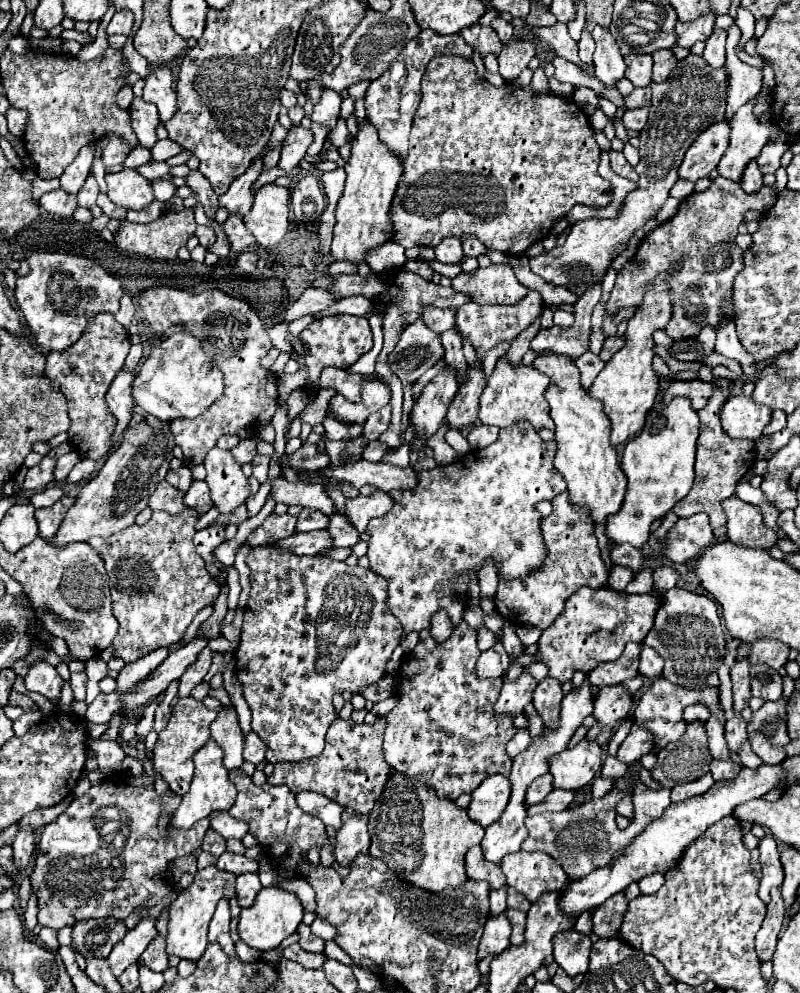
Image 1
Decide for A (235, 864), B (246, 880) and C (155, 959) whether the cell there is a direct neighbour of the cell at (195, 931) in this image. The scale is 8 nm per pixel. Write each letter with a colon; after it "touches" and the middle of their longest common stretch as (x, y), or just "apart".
A: touches (225, 870)
B: touches (234, 885)
C: touches (165, 947)

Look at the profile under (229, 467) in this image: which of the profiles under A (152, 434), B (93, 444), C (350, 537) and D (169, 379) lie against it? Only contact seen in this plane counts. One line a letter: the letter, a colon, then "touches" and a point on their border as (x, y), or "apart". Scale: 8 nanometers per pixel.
A: apart
B: apart
C: apart
D: apart

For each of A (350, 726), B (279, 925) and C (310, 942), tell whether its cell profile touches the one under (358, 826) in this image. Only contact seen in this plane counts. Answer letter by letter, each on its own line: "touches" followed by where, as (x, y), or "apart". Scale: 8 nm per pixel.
A: touches (356, 811)
B: apart
C: apart

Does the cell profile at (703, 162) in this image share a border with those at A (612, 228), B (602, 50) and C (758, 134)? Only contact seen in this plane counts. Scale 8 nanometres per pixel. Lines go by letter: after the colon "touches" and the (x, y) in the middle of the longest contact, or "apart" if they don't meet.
A: touches (693, 141)
B: apart
C: touches (728, 143)

